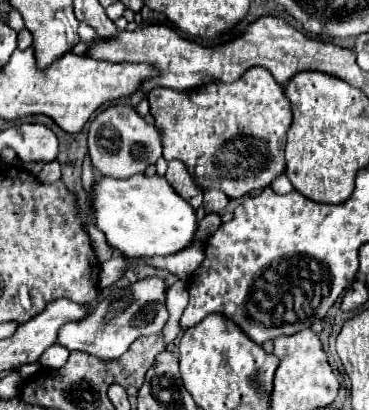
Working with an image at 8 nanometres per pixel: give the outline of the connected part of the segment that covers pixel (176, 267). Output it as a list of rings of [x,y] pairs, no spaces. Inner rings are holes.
[[[192,242],[188,248],[180,250],[178,254],[170,254],[170,256],[162,256],[162,260],[146,260],[140,258],[136,260],[138,264],[152,264],[152,266],[160,266],[166,270],[172,270],[174,274],[180,274],[182,280],[188,280],[192,276],[192,272],[202,264],[204,260],[204,252],[202,252],[202,244],[200,242]]]

